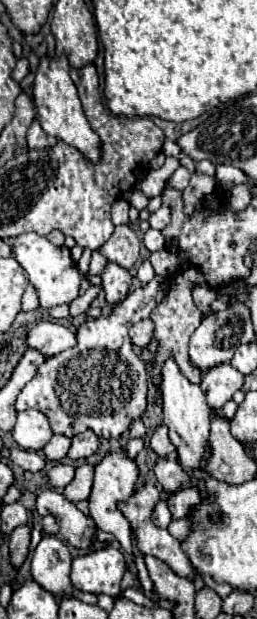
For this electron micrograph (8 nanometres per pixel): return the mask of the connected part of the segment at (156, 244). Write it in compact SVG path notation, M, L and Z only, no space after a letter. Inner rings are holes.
M148 230L146 234L144 234L144 246L150 250L150 252L156 252L156 250L162 250L164 248L164 238L162 238L162 234L158 232L158 230Z

